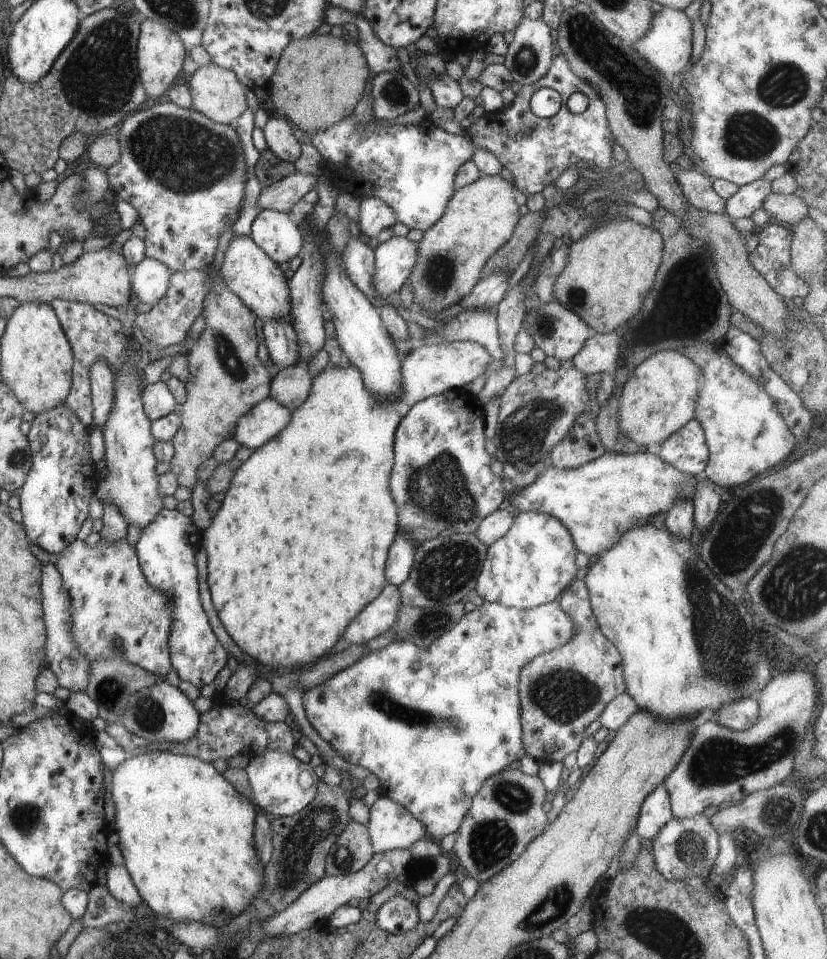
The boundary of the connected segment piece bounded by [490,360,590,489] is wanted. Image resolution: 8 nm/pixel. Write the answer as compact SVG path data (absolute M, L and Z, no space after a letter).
M571 360L561 361L556 370L545 369L538 374L523 373L516 376L497 399L499 414L497 414L497 428L491 438L495 452L491 455L493 460L501 462L501 477L509 478L516 488L529 486L539 472L547 468L551 448L559 444L571 432L575 418L588 410L589 393L585 389L585 374L575 370Z

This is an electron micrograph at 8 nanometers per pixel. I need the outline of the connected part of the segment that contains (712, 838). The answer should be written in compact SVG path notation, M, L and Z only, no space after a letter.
M702 814L682 819L672 816L663 828L657 830L653 840L650 840L655 870L665 880L683 880L691 877L705 879L711 873L719 851L718 839L719 835L709 824L709 819Z

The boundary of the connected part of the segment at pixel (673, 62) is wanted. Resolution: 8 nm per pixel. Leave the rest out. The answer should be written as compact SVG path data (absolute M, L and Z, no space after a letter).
M662 7L658 12L654 12L651 17L649 30L631 44L631 48L651 66L651 68L661 72L663 78L670 81L675 74L685 71L691 60L692 50L692 30L689 18L682 10Z

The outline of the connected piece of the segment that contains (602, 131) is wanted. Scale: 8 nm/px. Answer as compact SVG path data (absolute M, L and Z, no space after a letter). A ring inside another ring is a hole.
M561 53L552 58L547 72L539 80L519 88L511 104L491 114L484 112L476 118L469 125L469 134L475 146L490 150L495 155L499 164L511 173L516 192L526 196L553 185L563 170L577 162L587 164L587 168L593 172L605 172L614 165L611 146L615 139L606 121L604 102L591 84L571 72ZM541 87L556 90L561 96L561 108L553 116L541 118L535 116L529 108L531 95ZM573 92L581 92L588 100L587 108L578 114L571 113L565 105ZM521 130L529 130L529 136L521 134Z

